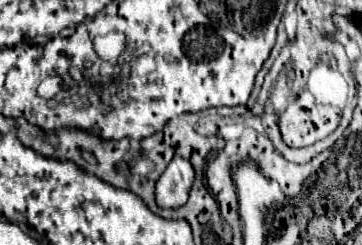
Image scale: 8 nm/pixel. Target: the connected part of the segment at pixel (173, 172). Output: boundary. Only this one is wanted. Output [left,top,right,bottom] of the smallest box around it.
[155,156,195,208]

